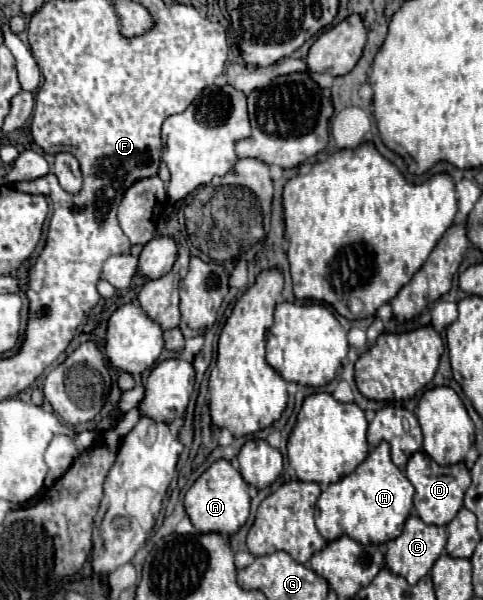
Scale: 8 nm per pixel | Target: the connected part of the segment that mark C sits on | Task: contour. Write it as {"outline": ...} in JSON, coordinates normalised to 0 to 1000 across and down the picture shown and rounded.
{"outline":[[[855,857],[843,863],[834,887],[797,907],[797,937],[814,957],[834,960],[847,973],[863,973],[880,957],[888,957],[901,933],[921,920],[921,907],[925,907],[921,877],[896,877],[896,873],[884,877],[867,860]]]}

